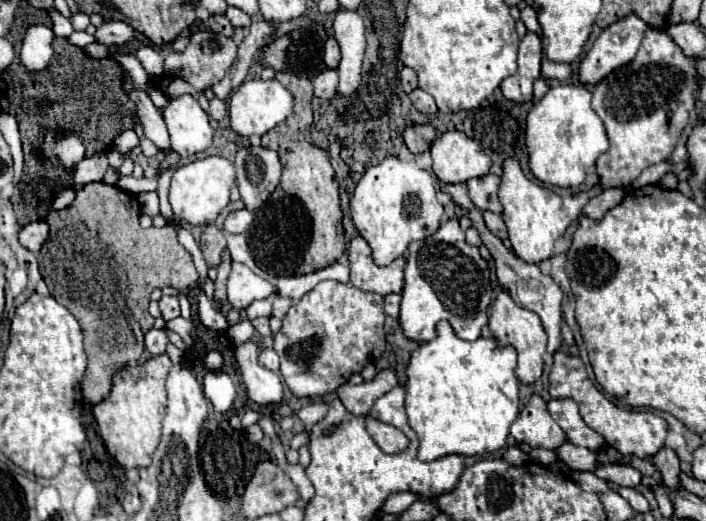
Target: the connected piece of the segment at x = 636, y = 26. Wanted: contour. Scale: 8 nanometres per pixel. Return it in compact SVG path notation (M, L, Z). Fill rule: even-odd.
M634 12L626 14L624 18L616 20L616 22L610 24L608 28L604 28L602 34L598 36L598 40L594 42L592 50L590 50L590 52L586 54L586 58L582 60L580 74L578 74L578 76L580 76L580 82L594 86L594 84L598 84L606 74L610 74L612 70L616 70L616 68L628 64L628 62L636 56L636 52L638 52L638 48L640 48L640 42L642 42L642 38L644 38L646 28L648 28L648 24L646 24L640 16L636 16Z

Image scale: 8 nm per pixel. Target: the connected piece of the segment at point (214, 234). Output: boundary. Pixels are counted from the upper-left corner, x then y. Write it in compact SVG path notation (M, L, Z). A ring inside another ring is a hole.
M208 224L202 232L202 238L200 238L200 248L204 252L204 258L206 258L206 264L208 266L218 266L220 264L220 254L222 250L226 248L226 232L216 228L214 224Z

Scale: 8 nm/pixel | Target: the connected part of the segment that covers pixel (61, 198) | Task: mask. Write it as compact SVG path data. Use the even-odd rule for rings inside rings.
M70 188L63 190L54 198L52 202L52 208L54 210L61 210L69 206L75 198L75 190Z

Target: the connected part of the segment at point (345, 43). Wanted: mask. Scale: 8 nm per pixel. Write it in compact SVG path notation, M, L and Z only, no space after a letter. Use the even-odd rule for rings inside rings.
M338 10L334 18L334 38L342 48L342 60L338 64L340 96L352 96L360 88L360 70L362 58L366 50L366 36L364 36L364 22L358 12L352 10Z

